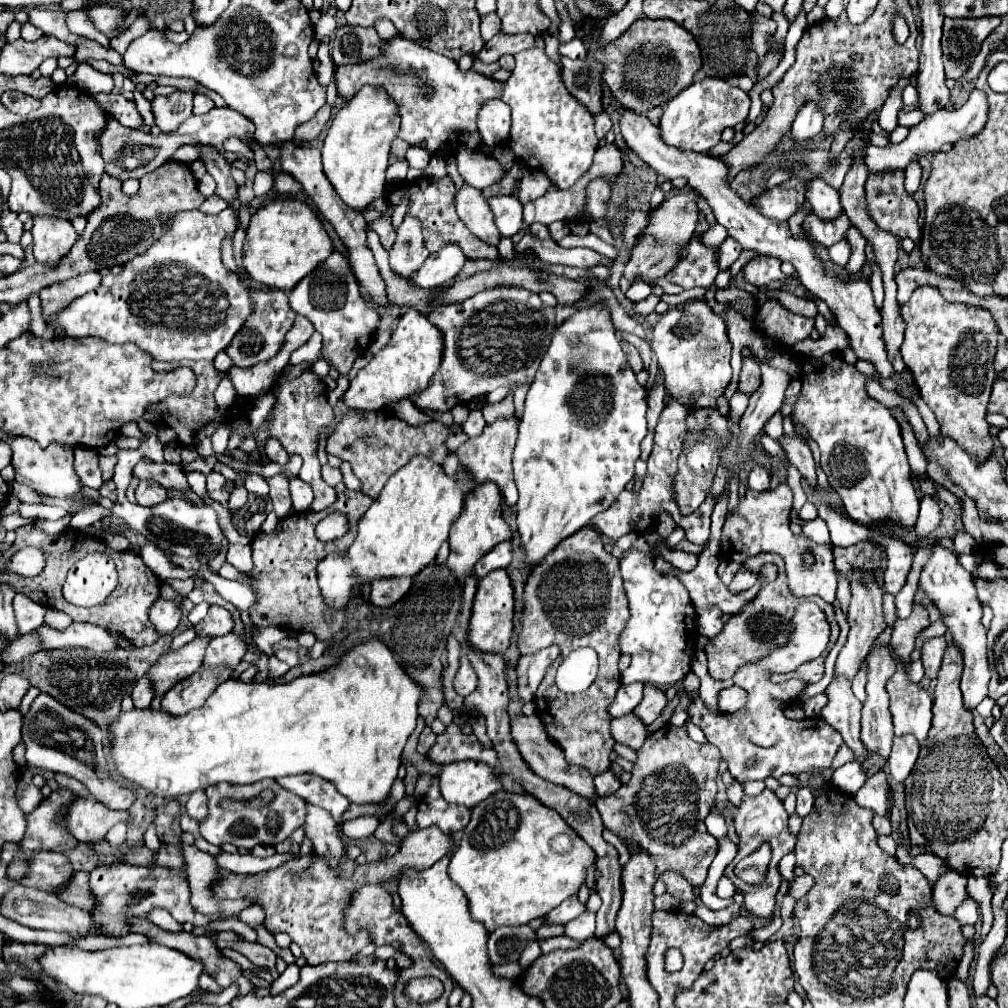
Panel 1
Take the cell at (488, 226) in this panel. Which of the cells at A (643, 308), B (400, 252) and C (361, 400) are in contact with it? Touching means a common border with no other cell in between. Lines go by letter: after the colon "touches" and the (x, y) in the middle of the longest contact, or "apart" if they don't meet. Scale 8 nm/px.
A: apart
B: apart
C: apart

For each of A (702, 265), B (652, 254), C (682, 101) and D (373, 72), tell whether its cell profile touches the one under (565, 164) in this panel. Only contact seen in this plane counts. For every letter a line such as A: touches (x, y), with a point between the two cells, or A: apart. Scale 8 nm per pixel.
A: apart
B: apart
C: apart
D: touches (499, 90)

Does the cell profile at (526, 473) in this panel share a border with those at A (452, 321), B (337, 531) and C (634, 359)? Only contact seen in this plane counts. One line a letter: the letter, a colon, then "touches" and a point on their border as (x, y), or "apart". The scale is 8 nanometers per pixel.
A: touches (549, 343)
B: apart
C: touches (626, 358)

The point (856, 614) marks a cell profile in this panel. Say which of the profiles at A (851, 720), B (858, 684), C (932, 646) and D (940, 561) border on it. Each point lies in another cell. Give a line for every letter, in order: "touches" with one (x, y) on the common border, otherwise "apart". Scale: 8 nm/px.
A: touches (840, 678)
B: touches (857, 672)
C: apart
D: apart

